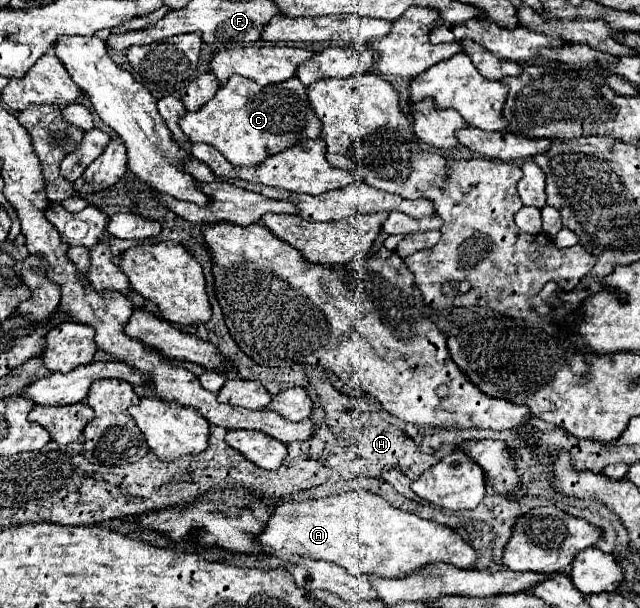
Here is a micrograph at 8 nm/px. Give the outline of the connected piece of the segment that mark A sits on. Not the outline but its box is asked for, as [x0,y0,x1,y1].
[258,491,476,579]

